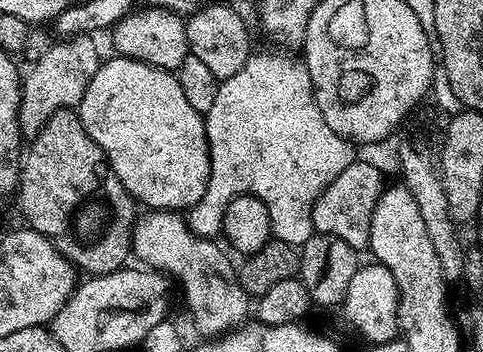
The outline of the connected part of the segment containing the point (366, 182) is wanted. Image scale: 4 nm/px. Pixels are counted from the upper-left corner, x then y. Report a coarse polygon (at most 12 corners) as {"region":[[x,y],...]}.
{"region":[[352,162],[312,205],[315,232],[368,249],[386,181]]}

